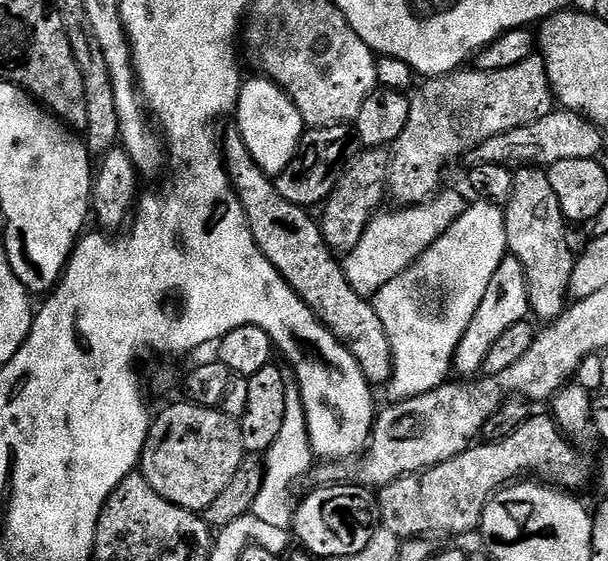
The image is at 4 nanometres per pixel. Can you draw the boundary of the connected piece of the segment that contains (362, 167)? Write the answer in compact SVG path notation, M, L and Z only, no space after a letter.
M364 149L361 152L361 155L356 153L349 158L334 193L323 204L324 216L318 219L324 240L336 253L347 253L355 249L366 233L368 223L381 210L380 202L386 199L389 152L384 149Z

